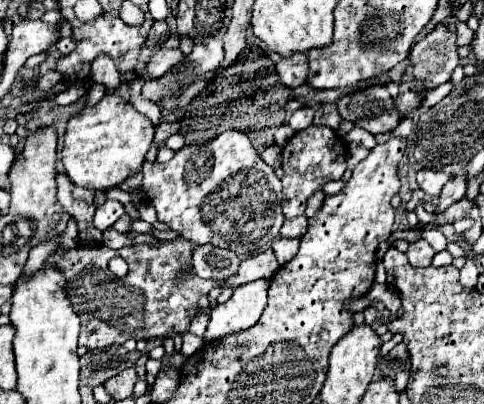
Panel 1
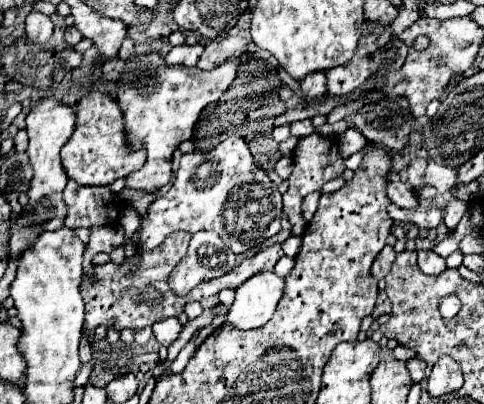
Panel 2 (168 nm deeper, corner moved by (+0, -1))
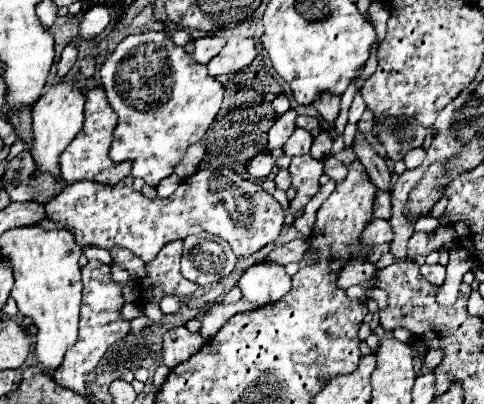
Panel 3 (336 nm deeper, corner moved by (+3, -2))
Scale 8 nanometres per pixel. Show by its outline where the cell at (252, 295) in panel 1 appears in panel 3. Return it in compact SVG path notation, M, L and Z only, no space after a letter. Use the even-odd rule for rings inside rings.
M258 262L244 272L238 286L242 288L242 294L246 300L258 302L258 304L274 304L284 294L290 292L290 286L292 286L290 280L292 278L286 274L284 266Z

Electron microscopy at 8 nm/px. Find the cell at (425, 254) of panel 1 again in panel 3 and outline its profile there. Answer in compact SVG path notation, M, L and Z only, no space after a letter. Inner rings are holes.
M424 264L424 266L420 266L420 272L434 286L440 286L444 282L444 278L446 278L446 268L440 266L440 264L434 264L434 266Z

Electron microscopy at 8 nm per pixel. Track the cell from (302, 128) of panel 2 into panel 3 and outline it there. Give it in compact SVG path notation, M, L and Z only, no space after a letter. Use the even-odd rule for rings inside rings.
M296 128L294 134L288 138L288 142L284 144L284 154L286 156L302 156L302 154L308 154L310 152L310 146L312 146L314 138L308 130L302 130L302 128Z

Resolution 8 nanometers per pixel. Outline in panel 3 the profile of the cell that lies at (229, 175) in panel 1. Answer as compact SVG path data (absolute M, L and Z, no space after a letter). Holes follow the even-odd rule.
M230 168L198 170L194 176L182 180L178 190L168 198L146 198L146 196L142 196L141 192L132 188L133 182L134 176L132 175L118 182L116 186L106 186L106 184L88 182L88 180L74 182L74 184L66 186L54 200L50 200L46 204L46 214L54 222L70 224L74 228L76 242L80 248L96 246L96 248L110 250L114 246L120 246L120 248L132 250L144 262L154 260L154 256L158 256L158 252L168 242L184 240L186 236L200 234L200 232L220 236L222 240L226 240L230 244L230 248L234 250L234 254L238 258L248 258L254 252L258 252L260 248L276 242L276 238L282 230L282 224L284 224L284 210L280 208L280 204L270 194L266 194L260 184L254 184L254 182L240 178Z

